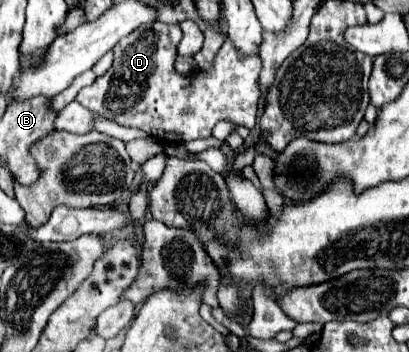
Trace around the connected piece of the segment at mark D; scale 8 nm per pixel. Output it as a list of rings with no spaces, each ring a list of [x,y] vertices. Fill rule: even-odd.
[[[152,22],[140,26],[132,36],[122,38],[114,48],[112,68],[92,86],[82,88],[76,102],[102,118],[114,120],[120,126],[144,130],[148,136],[166,142],[188,142],[210,138],[210,132],[220,120],[254,128],[260,88],[260,58],[244,56],[227,39],[208,70],[182,76],[174,70],[176,46],[182,40],[178,24]],[[200,90],[200,94],[196,94]]]

